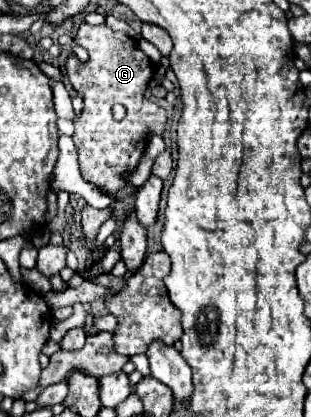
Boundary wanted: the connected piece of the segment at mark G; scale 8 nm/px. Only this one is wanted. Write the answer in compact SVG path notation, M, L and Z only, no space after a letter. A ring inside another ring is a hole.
M82 24L76 34L76 44L86 48L90 54L86 64L78 62L74 54L66 62L66 74L72 88L84 98L82 116L74 122L80 174L86 182L100 186L106 194L114 196L122 186L126 186L126 180L120 174L136 168L152 134L162 134L166 110L144 96L144 90L154 76L154 64L130 36L114 32L108 26ZM114 104L124 104L128 110L120 122L112 118Z

